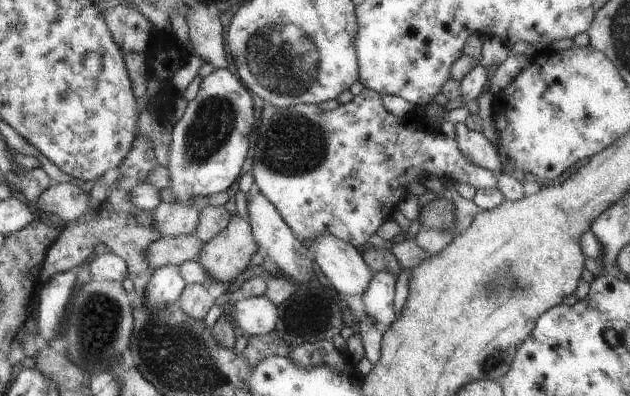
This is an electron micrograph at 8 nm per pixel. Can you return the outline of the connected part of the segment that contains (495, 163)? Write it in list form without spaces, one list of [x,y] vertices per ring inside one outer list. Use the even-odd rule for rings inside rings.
[[[458,122],[455,124],[455,134],[456,144],[466,160],[490,172],[503,172],[495,146],[481,132],[468,130],[464,123]]]

